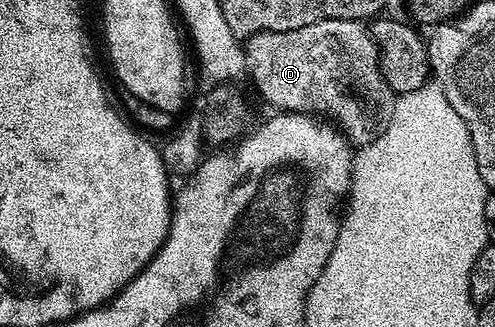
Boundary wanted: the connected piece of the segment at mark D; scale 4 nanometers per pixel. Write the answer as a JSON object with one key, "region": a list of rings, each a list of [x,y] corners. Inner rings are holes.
{"region":[[[319,20],[317,24],[306,25],[305,27],[294,29],[289,32],[265,32],[248,38],[244,44],[244,53],[246,55],[245,71],[248,72],[252,81],[259,89],[262,97],[271,105],[273,109],[280,112],[288,113],[322,113],[329,111],[338,126],[342,129],[348,141],[354,146],[367,148],[372,145],[385,133],[389,122],[392,118],[393,107],[395,106],[396,94],[391,90],[389,85],[383,81],[379,65],[379,49],[374,39],[370,36],[366,24],[362,21],[355,20]]]}

